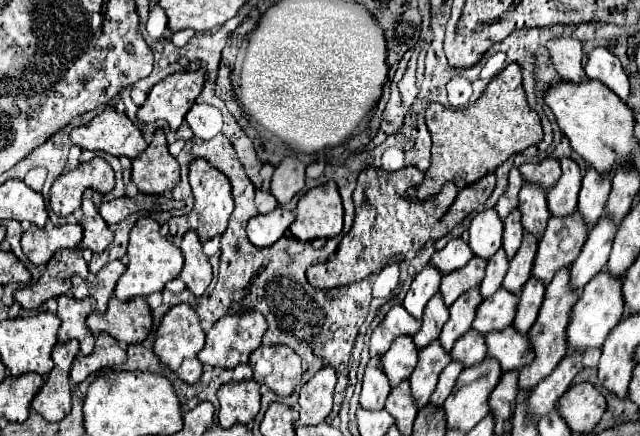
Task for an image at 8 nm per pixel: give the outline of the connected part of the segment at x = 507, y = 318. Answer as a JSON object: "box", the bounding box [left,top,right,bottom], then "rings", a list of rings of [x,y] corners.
{"box":[472,288,518,334],"rings":[[[498,288],[498,292],[490,296],[490,300],[484,300],[478,306],[472,328],[478,330],[480,334],[488,334],[492,330],[502,330],[510,326],[516,316],[516,304],[518,304],[518,296],[506,292],[506,288]]]}

